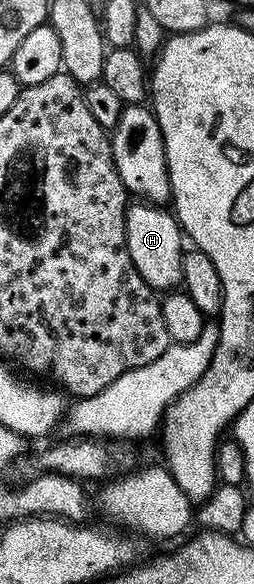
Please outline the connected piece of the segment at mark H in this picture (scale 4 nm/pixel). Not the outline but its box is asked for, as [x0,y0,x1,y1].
[127,201,185,293]

